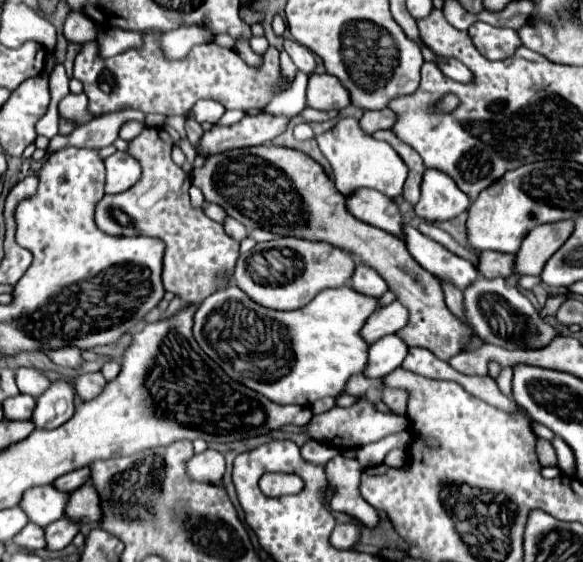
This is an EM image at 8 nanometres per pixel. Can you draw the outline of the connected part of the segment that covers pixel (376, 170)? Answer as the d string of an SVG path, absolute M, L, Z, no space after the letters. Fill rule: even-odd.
M353 117L341 119L331 131L323 133L317 139L317 143L333 167L335 187L343 197L349 197L357 189L363 189L363 187L375 189L375 191L387 195L389 199L395 199L403 193L403 183L405 183L407 171L409 171L407 165L403 163L403 159L395 153L395 149L391 145L387 145L385 141L377 141L369 133L365 133L359 127L357 119L353 119Z

